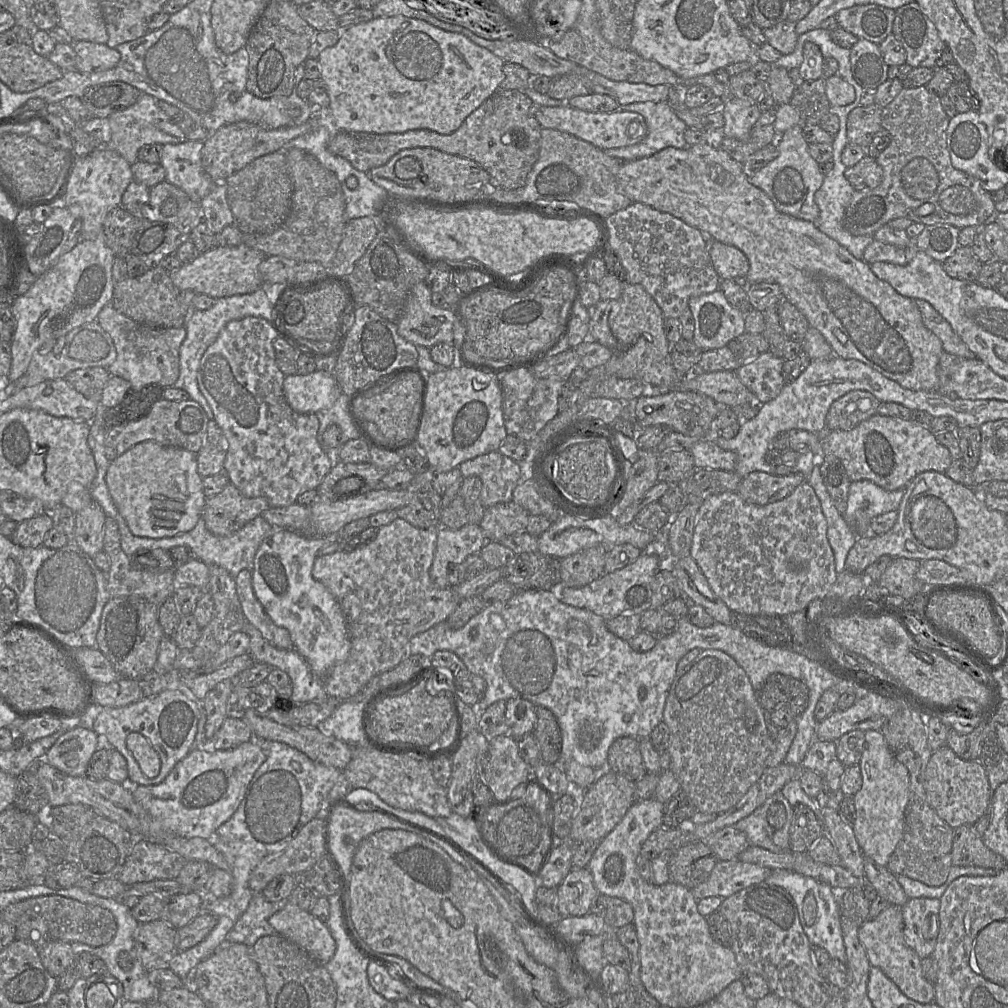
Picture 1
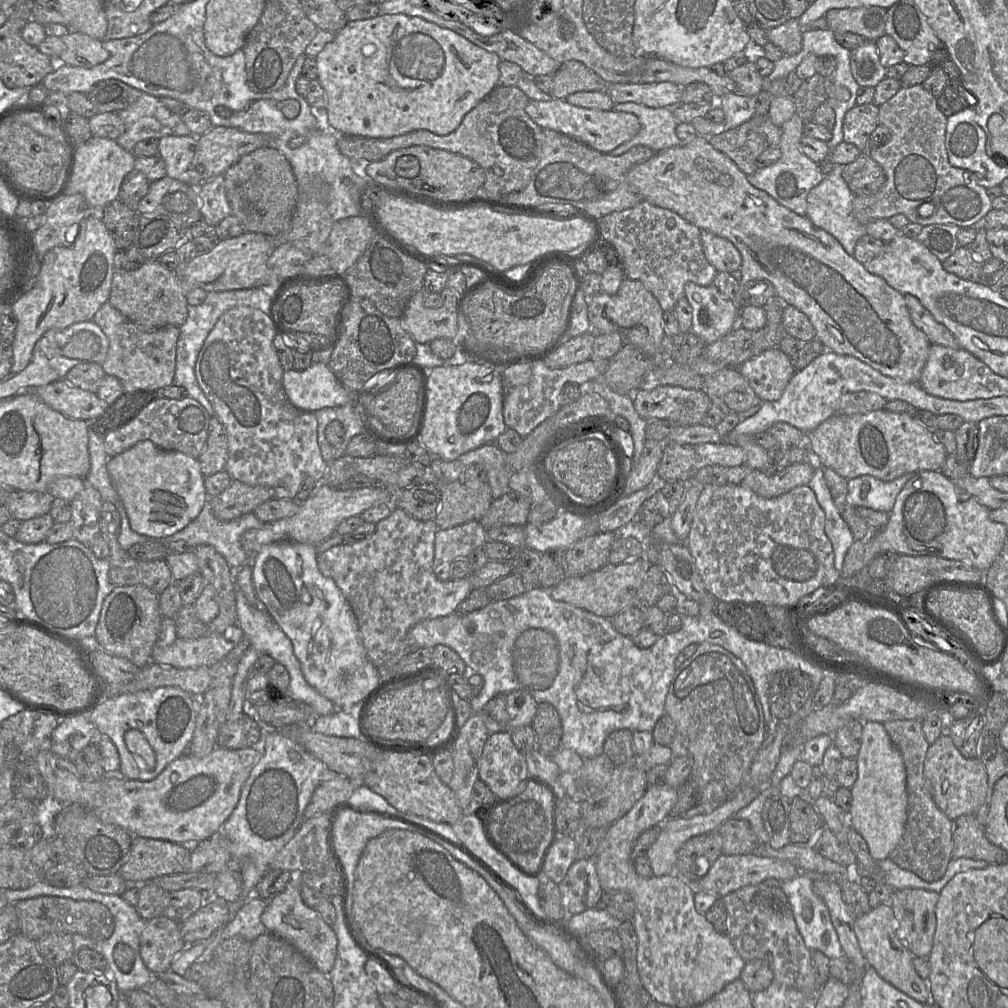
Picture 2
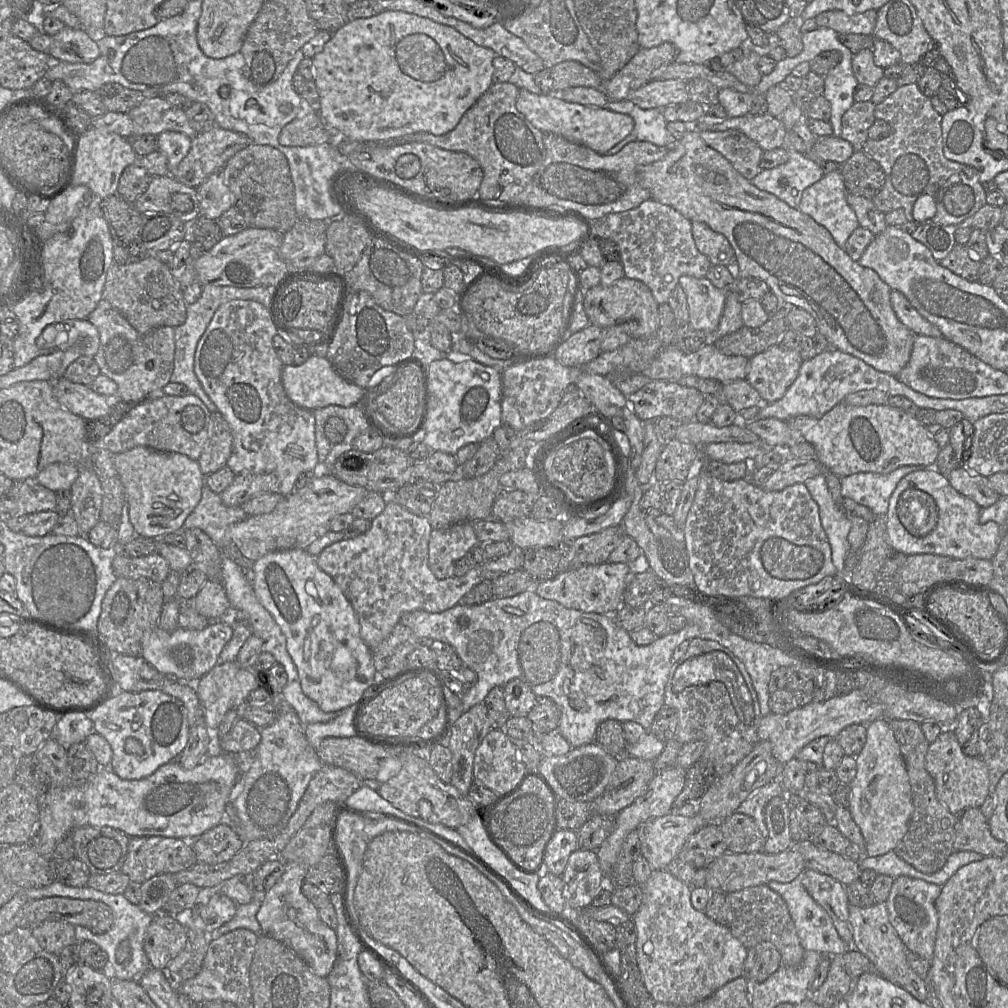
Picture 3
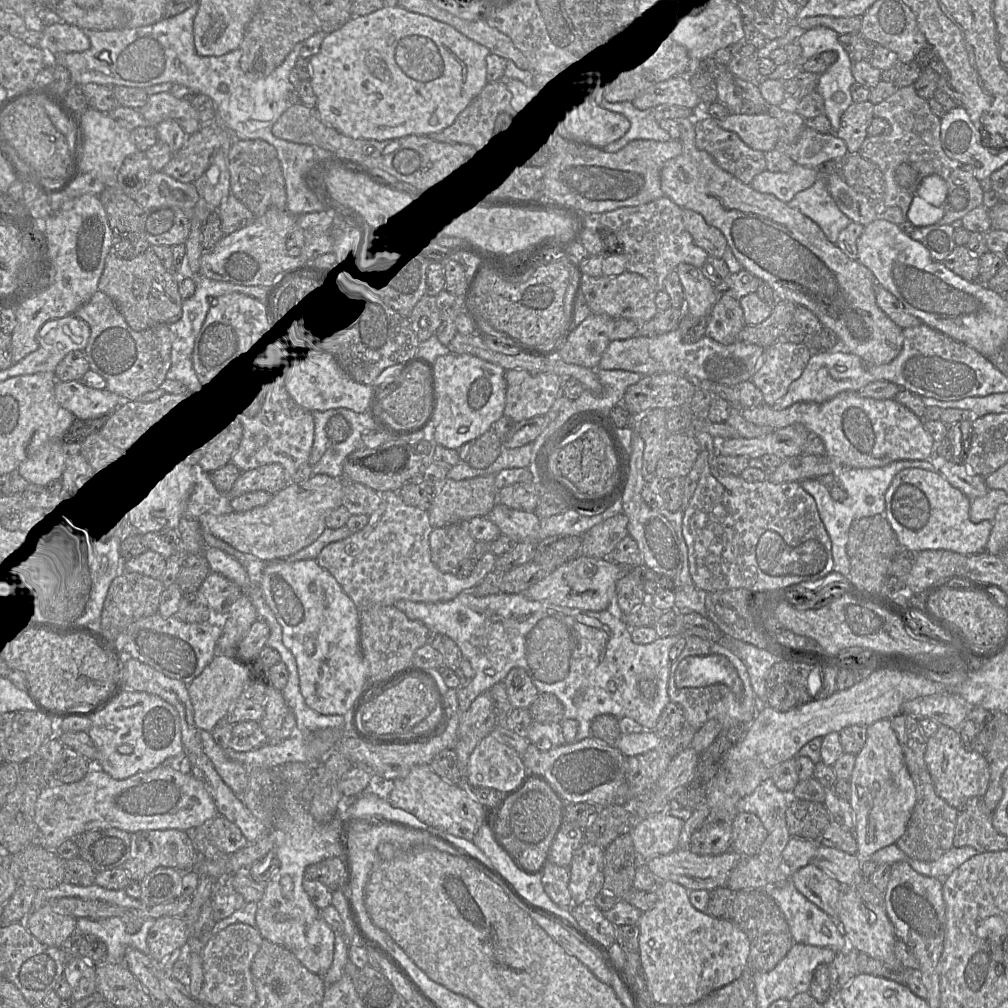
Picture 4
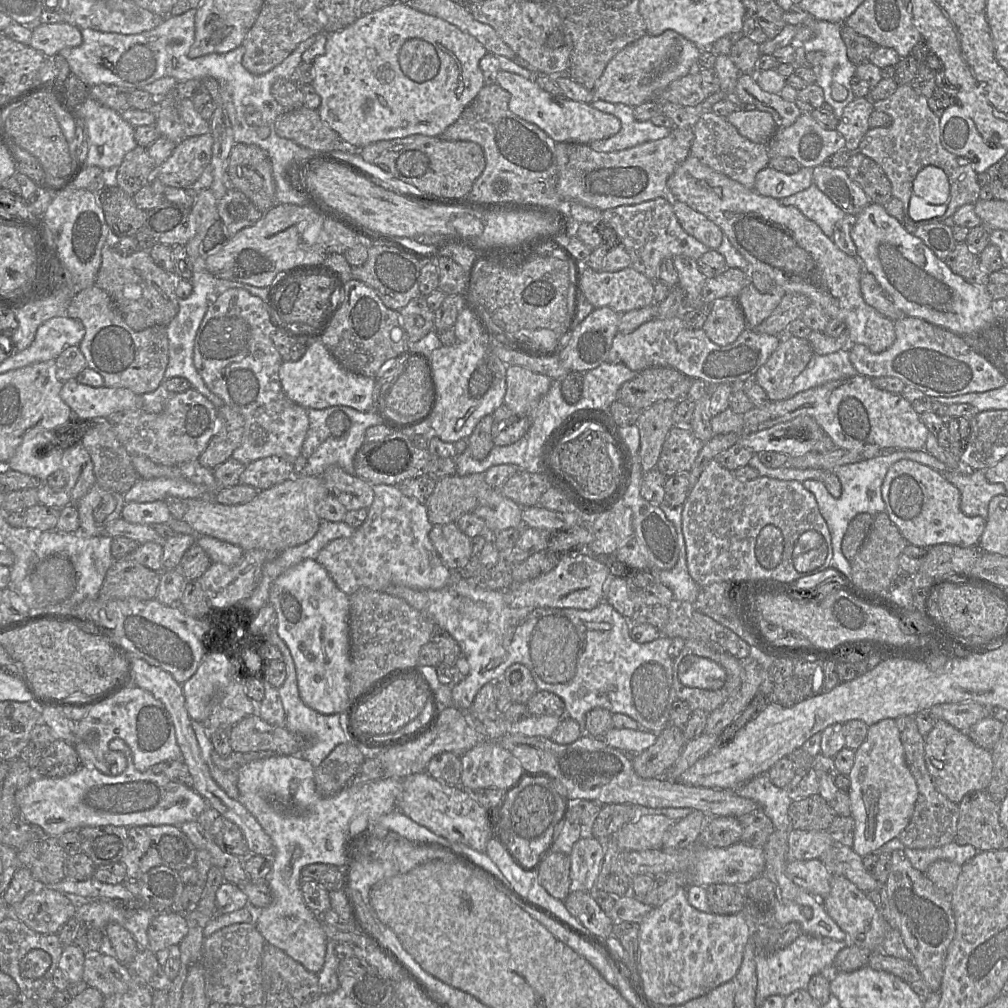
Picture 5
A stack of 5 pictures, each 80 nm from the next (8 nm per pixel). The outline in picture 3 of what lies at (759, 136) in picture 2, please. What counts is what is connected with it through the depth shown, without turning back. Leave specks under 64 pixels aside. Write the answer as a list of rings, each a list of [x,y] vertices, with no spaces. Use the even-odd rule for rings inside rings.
[[[738,130],[701,131],[701,139],[726,158],[736,171],[751,181],[760,171],[763,150]]]

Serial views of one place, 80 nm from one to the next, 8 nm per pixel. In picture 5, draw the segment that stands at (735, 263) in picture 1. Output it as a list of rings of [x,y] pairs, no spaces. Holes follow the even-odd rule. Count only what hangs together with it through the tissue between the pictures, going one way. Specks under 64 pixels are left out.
[[[672,200],[674,213],[684,231],[711,250],[717,250],[724,233],[705,215],[693,210],[687,204]]]

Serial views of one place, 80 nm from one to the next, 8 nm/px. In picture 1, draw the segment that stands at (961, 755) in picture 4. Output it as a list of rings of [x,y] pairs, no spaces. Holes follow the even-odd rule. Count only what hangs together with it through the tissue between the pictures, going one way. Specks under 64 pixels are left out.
[[[944,745],[933,751],[924,774],[927,801],[938,816],[952,828],[974,825],[988,808],[990,785],[984,767],[978,761],[967,761]]]

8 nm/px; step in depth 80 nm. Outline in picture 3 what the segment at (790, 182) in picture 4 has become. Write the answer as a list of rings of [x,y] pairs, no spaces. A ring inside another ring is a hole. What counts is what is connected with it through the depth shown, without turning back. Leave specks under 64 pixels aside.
[[[785,148],[788,152],[786,163],[772,169],[761,170],[750,182],[758,189],[775,195],[790,207],[797,209],[803,191],[820,180],[824,173],[819,163],[809,159],[806,155],[796,151],[794,148]]]

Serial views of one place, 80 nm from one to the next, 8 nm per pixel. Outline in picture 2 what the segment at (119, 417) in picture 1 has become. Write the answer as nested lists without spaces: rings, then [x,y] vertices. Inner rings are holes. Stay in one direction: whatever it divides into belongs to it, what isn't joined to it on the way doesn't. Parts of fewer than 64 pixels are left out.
[[[139,390],[124,393],[95,420],[95,432],[106,436],[109,432],[129,423],[158,396],[161,396],[161,391]]]

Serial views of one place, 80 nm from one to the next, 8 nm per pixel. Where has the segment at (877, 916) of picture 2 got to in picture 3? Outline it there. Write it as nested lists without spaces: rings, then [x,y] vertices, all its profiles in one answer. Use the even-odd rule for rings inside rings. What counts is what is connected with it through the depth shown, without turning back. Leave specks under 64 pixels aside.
[[[874,903],[864,908],[849,904],[849,922],[853,933],[852,948],[860,951],[872,962],[874,971],[909,992],[917,1000],[928,1002],[928,982],[909,965],[908,948],[889,921],[886,903]]]

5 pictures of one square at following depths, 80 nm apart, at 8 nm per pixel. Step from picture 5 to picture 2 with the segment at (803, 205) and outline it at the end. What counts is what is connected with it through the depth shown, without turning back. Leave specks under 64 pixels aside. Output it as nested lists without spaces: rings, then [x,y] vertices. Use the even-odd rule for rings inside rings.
[[[835,165],[833,170],[825,175],[822,181],[812,188],[807,195],[806,217],[817,227],[834,236],[845,251],[853,256],[857,241],[867,234],[865,225],[853,215],[853,200],[855,195],[848,188],[842,176],[844,165]]]

